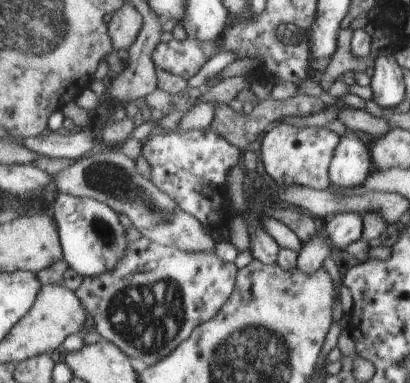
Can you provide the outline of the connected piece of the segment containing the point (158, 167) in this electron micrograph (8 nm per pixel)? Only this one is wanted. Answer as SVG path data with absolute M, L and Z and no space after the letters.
M213 128L198 129L188 132L180 130L157 130L144 141L144 148L142 150L143 156L148 160L152 166L152 180L168 194L171 194L179 203L180 206L197 216L207 227L222 227L224 223L228 223L220 214L220 196L221 189L226 188L226 180L230 170L236 164L242 166L242 158L244 151L226 140L223 136L216 134Z

